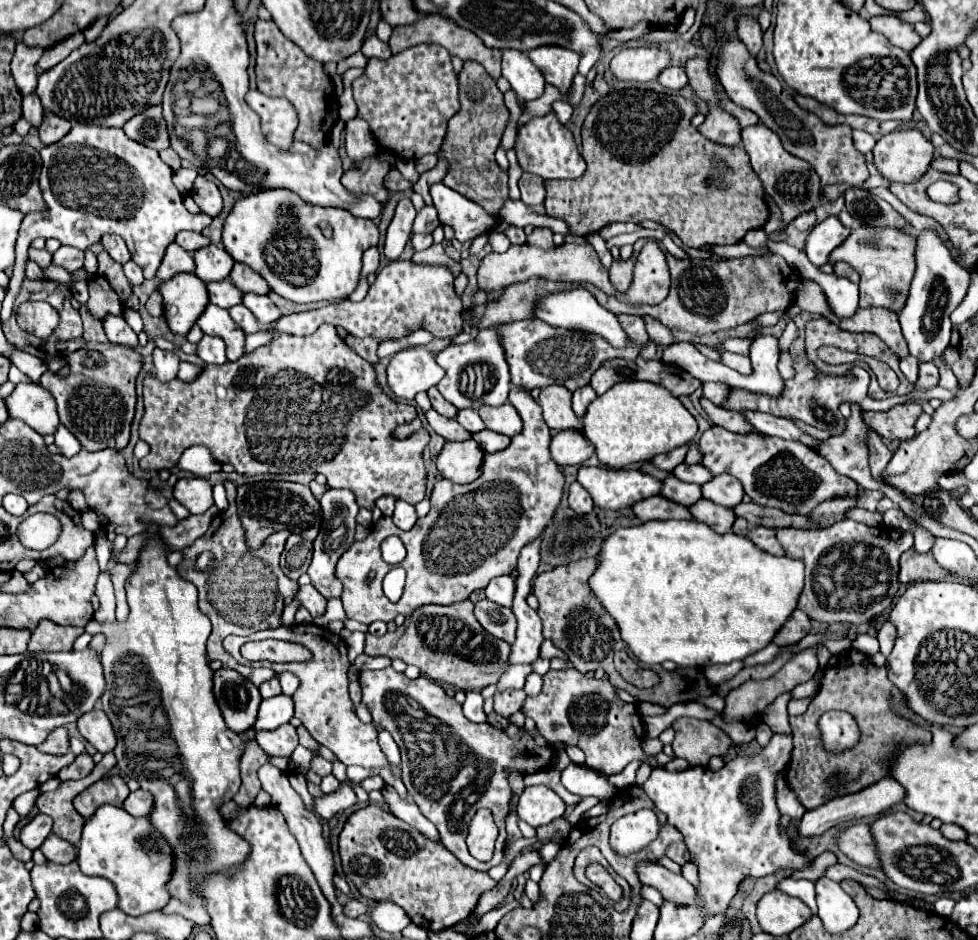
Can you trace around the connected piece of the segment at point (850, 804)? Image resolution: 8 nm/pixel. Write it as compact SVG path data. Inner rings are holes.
M884 777L880 779L878 783L874 783L872 787L866 787L864 791L858 791L858 793L852 793L852 795L846 795L846 797L840 797L840 799L832 799L824 805L820 805L818 809L812 809L812 811L806 811L802 821L798 823L796 831L804 837L814 837L814 835L822 835L826 829L834 827L834 825L840 825L840 823L846 823L850 819L860 819L860 817L868 817L868 815L880 815L884 813L886 809L890 809L892 805L896 803L902 803L904 801L904 787L892 779L892 777Z

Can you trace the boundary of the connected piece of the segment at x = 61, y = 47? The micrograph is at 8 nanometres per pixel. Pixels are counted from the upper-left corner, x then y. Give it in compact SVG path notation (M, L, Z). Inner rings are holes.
M82 33L70 35L70 37L64 39L62 43L58 43L58 45L54 45L54 47L46 49L44 55L42 55L40 61L38 61L38 67L40 67L42 71L52 69L52 67L58 65L62 59L66 59L66 57L68 57L76 47L80 47L82 43L84 43L84 35L82 35Z

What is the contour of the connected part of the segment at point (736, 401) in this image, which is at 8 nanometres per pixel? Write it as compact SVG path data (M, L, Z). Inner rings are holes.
M804 355L794 359L794 369L796 369L796 377L792 381L786 381L782 397L768 397L768 395L756 395L756 393L744 391L744 389L732 389L730 397L726 399L726 403L722 407L732 409L732 411L740 411L740 409L766 411L776 417L796 417L796 419L800 419L812 427L818 427L818 429L834 429L836 421L844 421L838 413L838 403L846 399L844 393L860 393L860 397L864 397L864 391L860 387L868 387L868 383L870 383L870 375L862 369L852 371L854 375L858 375L854 383L846 381L844 377L822 375L814 369L814 365ZM820 409L824 411L822 417L820 417Z

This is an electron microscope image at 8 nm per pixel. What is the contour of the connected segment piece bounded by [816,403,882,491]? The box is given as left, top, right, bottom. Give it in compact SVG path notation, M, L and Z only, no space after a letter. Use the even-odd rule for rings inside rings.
M851 404L851 415L847 418L846 429L840 435L818 439L816 451L828 459L828 463L842 475L856 479L864 489L882 489L870 475L868 467L868 449L866 449L866 435L868 427L862 423L862 408Z

